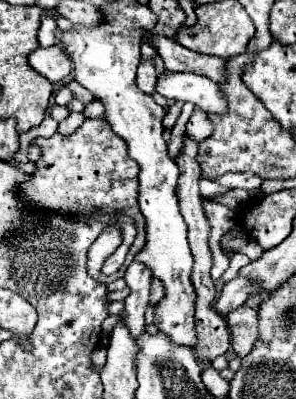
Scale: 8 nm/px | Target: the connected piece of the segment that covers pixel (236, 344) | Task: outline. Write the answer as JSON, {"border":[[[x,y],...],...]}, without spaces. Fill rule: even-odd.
{"border":[[[236,308],[226,316],[226,322],[230,326],[232,336],[232,348],[236,350],[236,356],[244,358],[246,352],[252,350],[256,342],[256,326],[258,326],[258,310],[256,308]]]}

